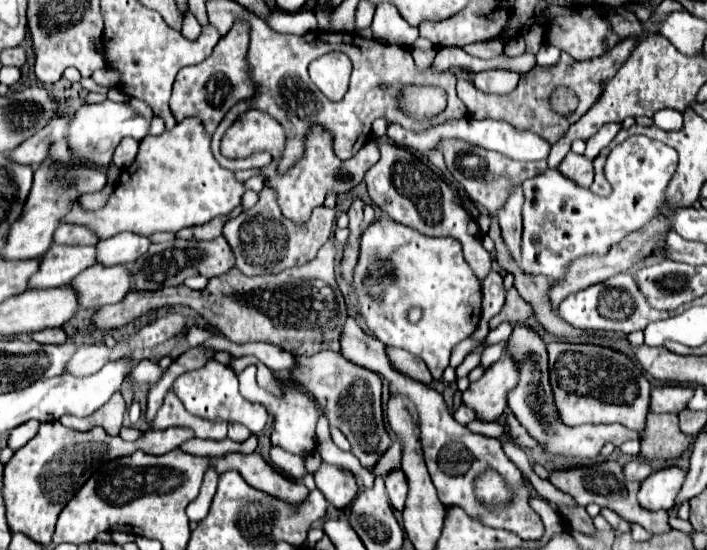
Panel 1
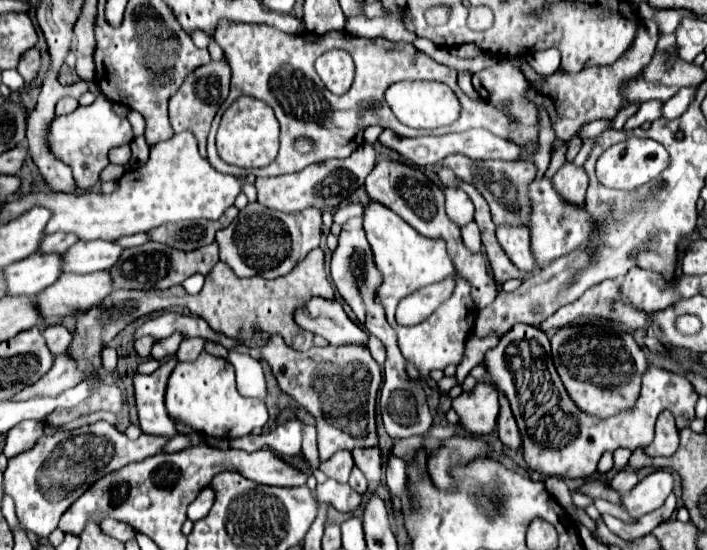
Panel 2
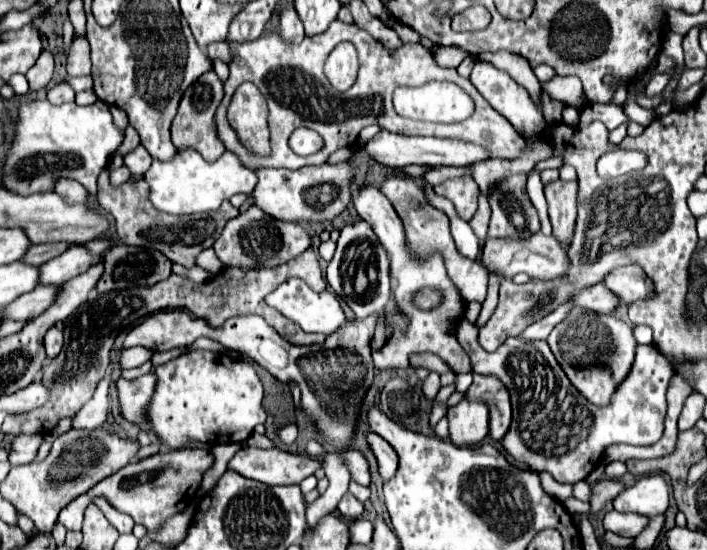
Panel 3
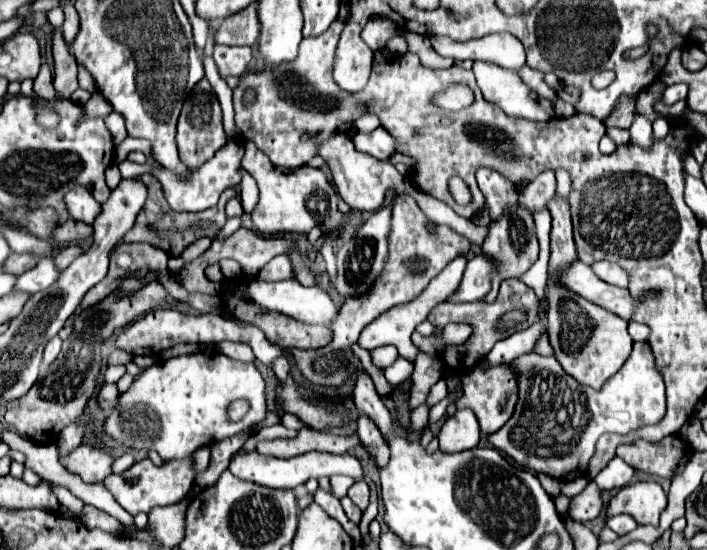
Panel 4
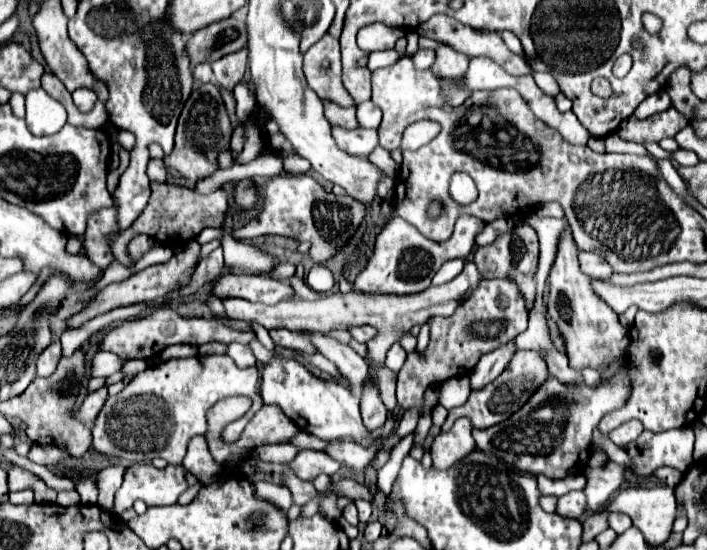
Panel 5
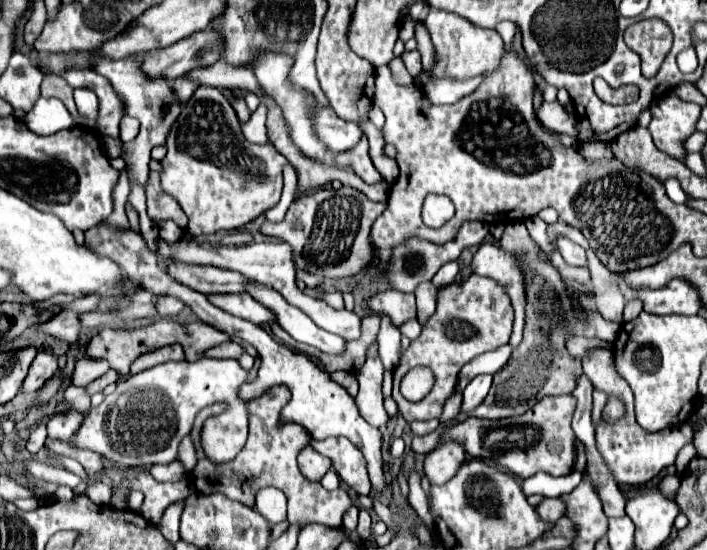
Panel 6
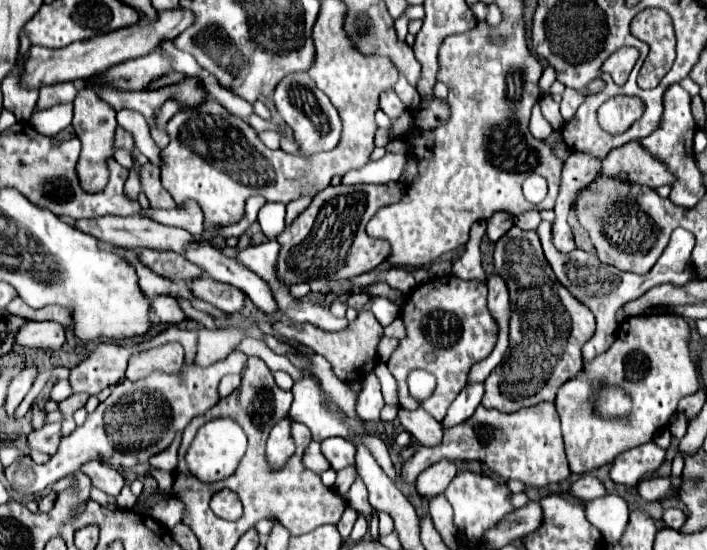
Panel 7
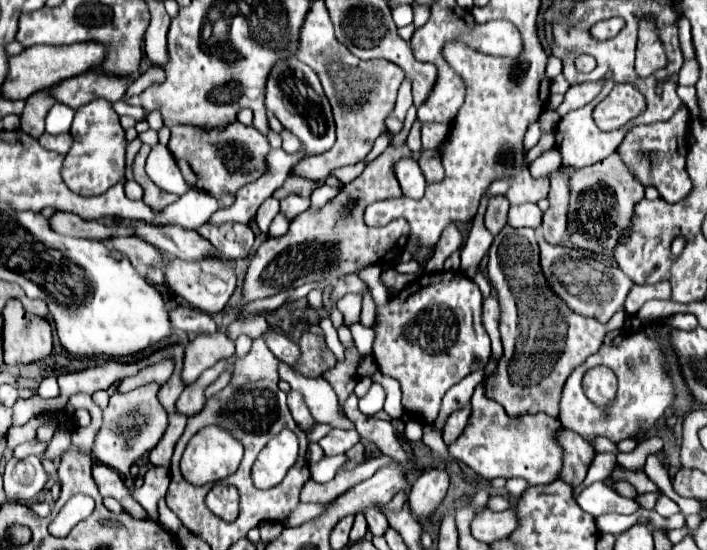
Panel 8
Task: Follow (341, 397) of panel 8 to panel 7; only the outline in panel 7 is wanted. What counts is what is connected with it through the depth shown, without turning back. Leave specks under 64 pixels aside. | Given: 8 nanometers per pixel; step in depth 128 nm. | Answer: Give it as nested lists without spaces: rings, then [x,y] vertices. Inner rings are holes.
[[[371,310],[358,311],[356,319],[350,323],[350,326],[344,332],[324,332],[322,328],[316,328],[314,324],[295,324],[288,326],[282,322],[276,322],[272,325],[274,333],[284,340],[296,340],[304,344],[308,350],[322,354],[330,366],[332,372],[342,380],[344,384],[358,382],[358,378],[364,378],[368,372],[374,370],[376,366],[376,348],[380,338],[382,338],[382,326],[376,320]]]

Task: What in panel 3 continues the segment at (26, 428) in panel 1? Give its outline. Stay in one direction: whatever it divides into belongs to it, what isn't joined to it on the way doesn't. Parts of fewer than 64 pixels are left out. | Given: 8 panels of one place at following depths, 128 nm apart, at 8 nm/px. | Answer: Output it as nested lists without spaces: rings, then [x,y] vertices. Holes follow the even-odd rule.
[[[20,434],[16,436],[10,452],[10,464],[20,466],[20,464],[30,464],[42,444],[42,436],[26,436]]]

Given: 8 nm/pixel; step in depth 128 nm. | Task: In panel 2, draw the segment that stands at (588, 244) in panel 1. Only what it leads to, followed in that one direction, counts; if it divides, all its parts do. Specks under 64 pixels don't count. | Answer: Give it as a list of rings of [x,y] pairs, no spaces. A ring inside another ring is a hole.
[[[626,138],[620,144],[610,146],[604,150],[604,154],[596,162],[596,176],[600,184],[608,188],[620,188],[620,190],[632,190],[640,184],[650,182],[656,178],[666,166],[668,166],[668,152],[664,150],[662,144],[654,140],[644,140],[644,138]],[[542,178],[530,184],[530,206],[532,206],[532,218],[530,218],[532,252],[540,266],[582,246],[592,234],[592,226],[590,226],[592,216],[582,206],[574,206],[562,200],[548,178]]]

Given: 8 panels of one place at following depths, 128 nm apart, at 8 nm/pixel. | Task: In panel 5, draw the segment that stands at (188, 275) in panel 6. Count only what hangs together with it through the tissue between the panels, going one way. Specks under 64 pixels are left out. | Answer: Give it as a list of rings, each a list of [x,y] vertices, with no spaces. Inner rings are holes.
[[[222,274],[212,290],[218,298],[242,298],[248,302],[276,304],[284,298],[292,298],[294,290],[288,282],[274,280],[256,274]]]

